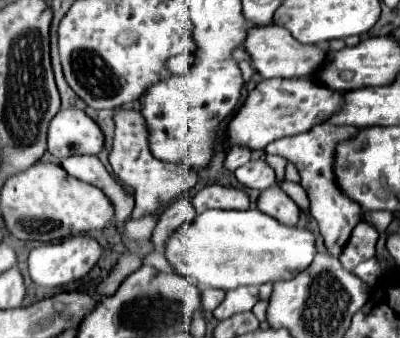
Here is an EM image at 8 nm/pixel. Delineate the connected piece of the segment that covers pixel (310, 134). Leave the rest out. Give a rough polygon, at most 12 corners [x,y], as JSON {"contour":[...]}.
{"contour":[[321,123],[269,143],[301,175],[323,245],[339,257],[361,205],[337,187],[335,147],[357,127]]}

